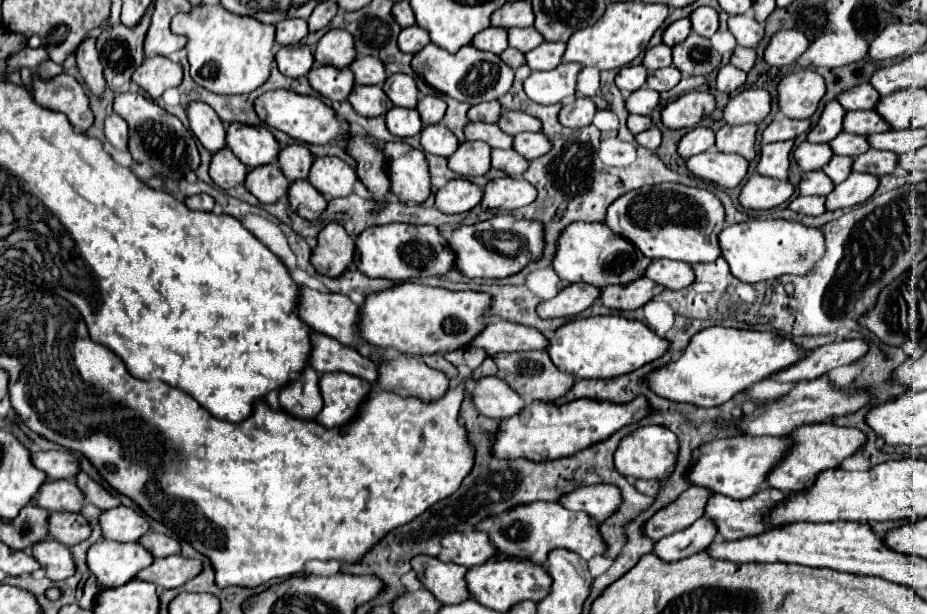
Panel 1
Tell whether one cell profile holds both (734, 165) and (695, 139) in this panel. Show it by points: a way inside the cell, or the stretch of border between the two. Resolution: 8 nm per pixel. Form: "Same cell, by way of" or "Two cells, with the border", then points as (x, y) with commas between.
Two cells, with the border (685, 159), (688, 159), (690, 156), (695, 156), (696, 154), (701, 154), (706, 150), (711, 150), (714, 148)

